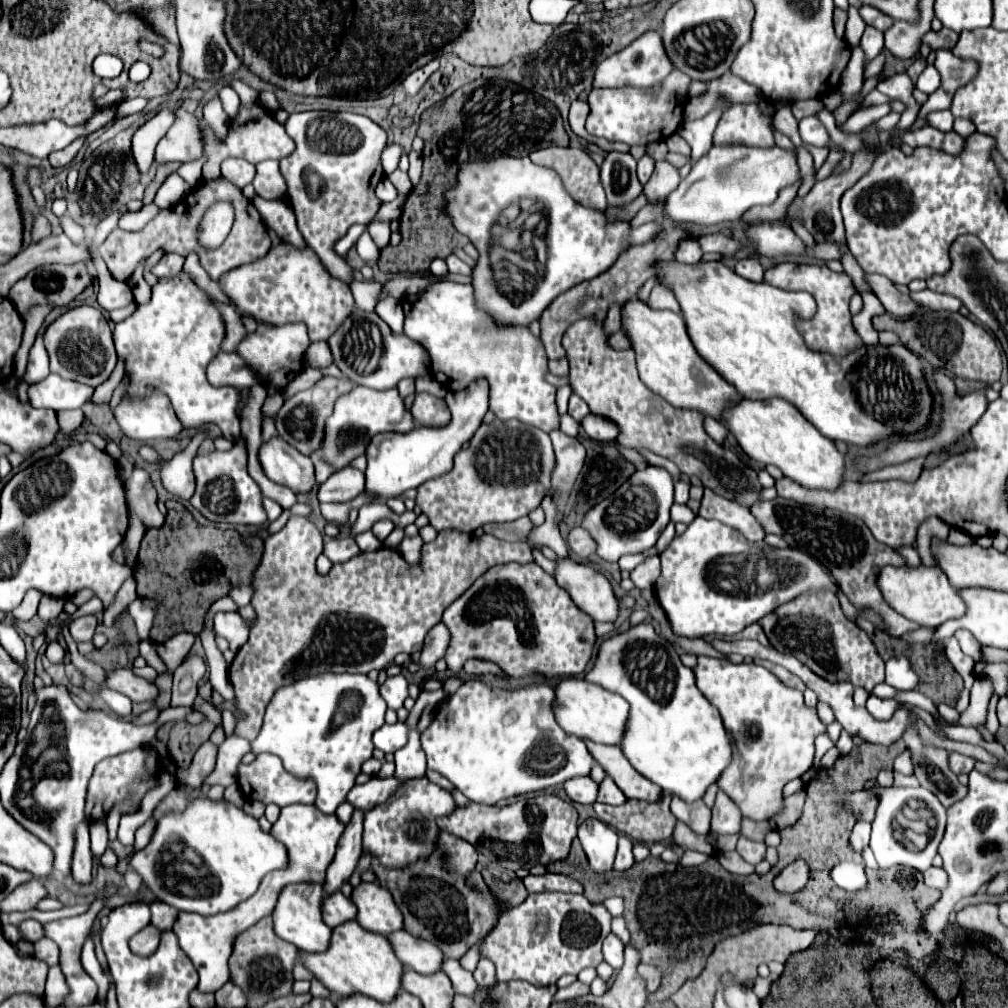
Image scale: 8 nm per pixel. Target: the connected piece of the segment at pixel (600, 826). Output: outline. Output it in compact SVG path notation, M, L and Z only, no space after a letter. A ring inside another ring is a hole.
M589 817L579 825L579 841L589 857L591 869L595 873L607 873L613 869L613 859L617 851L617 833L603 821Z

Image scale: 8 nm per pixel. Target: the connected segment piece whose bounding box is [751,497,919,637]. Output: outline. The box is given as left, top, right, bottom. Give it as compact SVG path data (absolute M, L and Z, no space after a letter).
M775 497L773 501L755 503L751 507L751 513L761 523L761 527L765 527L767 533L781 535L789 547L801 549L801 551L813 555L819 563L823 563L835 577L841 591L847 595L847 599L855 607L859 607L859 609L871 607L885 619L885 623L889 627L889 635L901 637L907 631L919 629L917 623L905 619L903 615L899 615L895 609L891 609L885 603L885 599L875 583L877 573L885 565L905 565L905 561L891 547L877 543L877 539L873 539L871 531L865 527L865 523L861 523L861 519L857 519L855 515L843 513L843 511L801 505L793 499L781 499L781 497Z

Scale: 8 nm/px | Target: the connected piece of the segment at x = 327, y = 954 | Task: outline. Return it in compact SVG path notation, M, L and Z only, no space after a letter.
M357 921L343 923L341 927L333 927L331 943L325 951L309 953L297 951L305 969L313 973L317 981L321 981L335 995L351 995L355 991L381 999L381 1003L389 1003L401 991L401 975L403 965L393 955L389 941L383 935L373 935L365 931Z

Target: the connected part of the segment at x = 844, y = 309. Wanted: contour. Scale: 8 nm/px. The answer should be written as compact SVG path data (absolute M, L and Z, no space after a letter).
M783 261L765 271L765 281L769 285L793 291L807 291L817 301L817 311L813 319L797 319L797 331L805 337L805 345L813 351L829 353L829 355L849 355L863 345L859 333L853 327L851 313L849 313L849 299L857 293L853 281L847 273L835 273L825 265L807 265L807 263L793 263Z

